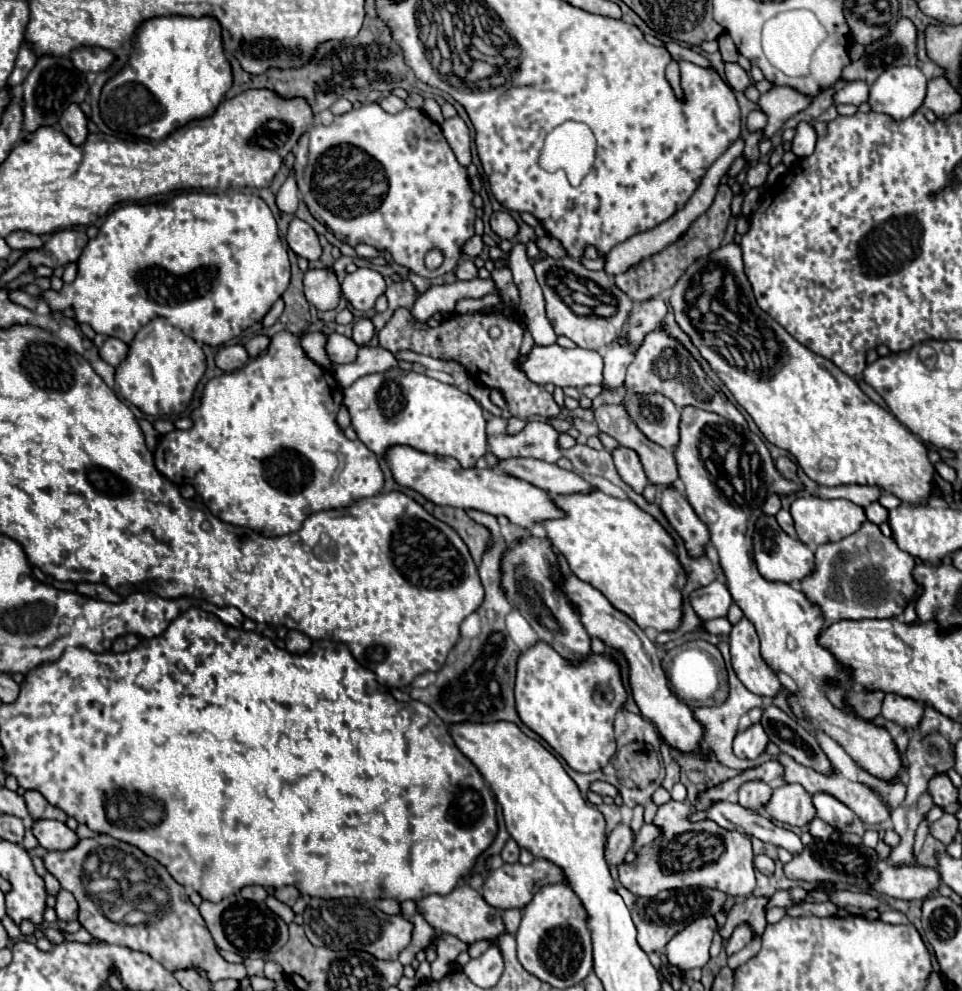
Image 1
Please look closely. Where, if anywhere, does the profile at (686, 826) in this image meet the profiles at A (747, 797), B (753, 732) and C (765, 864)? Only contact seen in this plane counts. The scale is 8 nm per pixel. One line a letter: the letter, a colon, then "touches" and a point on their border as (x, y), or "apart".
A: apart
B: apart
C: touches (752, 862)

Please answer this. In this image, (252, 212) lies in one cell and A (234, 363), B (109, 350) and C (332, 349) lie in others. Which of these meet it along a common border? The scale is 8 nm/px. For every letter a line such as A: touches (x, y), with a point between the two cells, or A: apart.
A: touches (225, 343)
B: touches (120, 339)
C: apart

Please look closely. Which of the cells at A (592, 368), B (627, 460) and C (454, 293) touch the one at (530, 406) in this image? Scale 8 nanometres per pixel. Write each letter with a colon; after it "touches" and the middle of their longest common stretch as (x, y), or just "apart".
A: touches (526, 373)
B: apart
C: touches (415, 318)

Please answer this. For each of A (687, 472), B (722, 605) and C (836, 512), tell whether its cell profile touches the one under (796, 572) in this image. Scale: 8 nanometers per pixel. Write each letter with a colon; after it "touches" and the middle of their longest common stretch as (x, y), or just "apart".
A: touches (754, 559)
B: apart
C: touches (804, 542)

